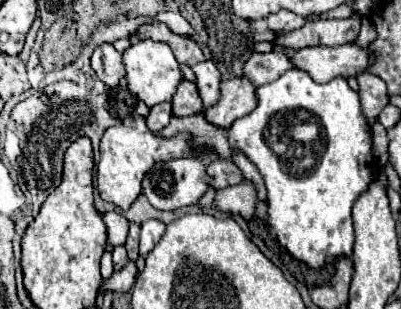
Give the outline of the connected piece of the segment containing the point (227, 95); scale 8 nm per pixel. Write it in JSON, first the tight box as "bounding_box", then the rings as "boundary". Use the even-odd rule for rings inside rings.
{"bounding_box":[204,78,256,128],"boundary":[[[230,78],[222,82],[222,100],[214,108],[204,108],[204,114],[214,126],[230,128],[234,120],[250,114],[256,104],[256,86],[250,78]]]}

